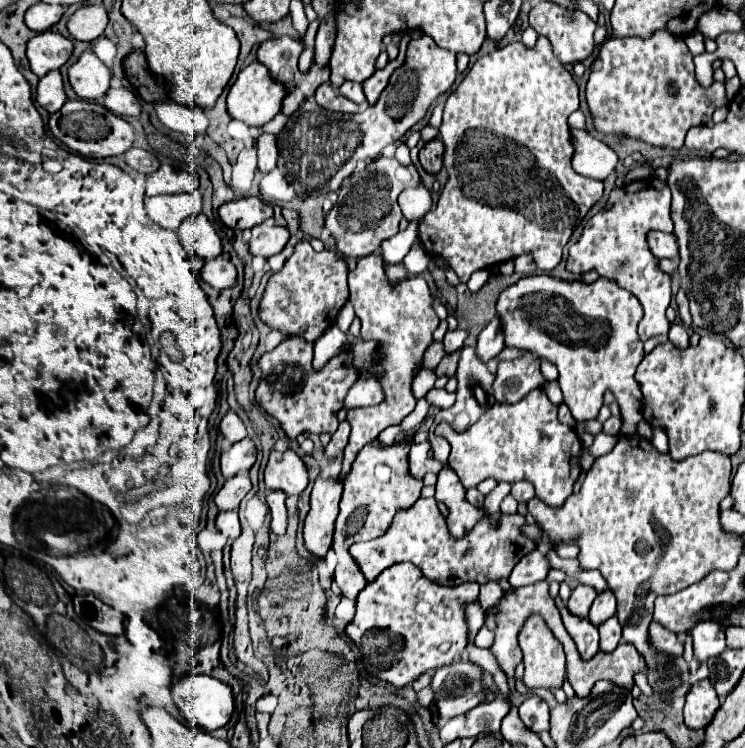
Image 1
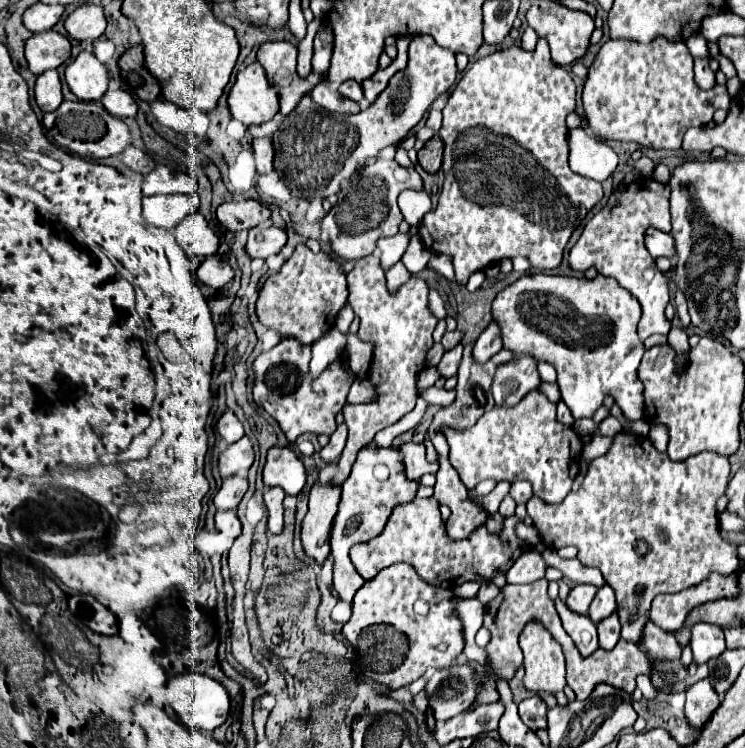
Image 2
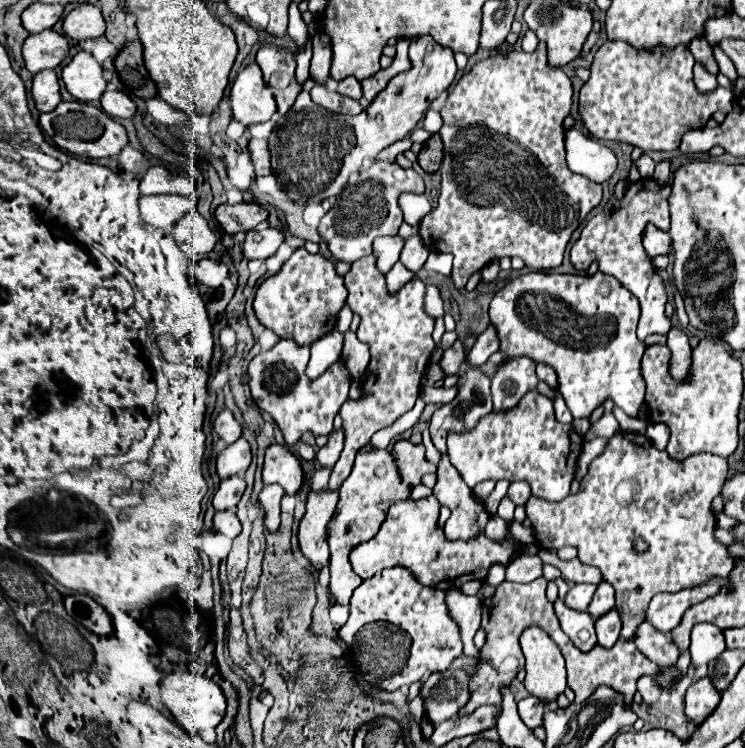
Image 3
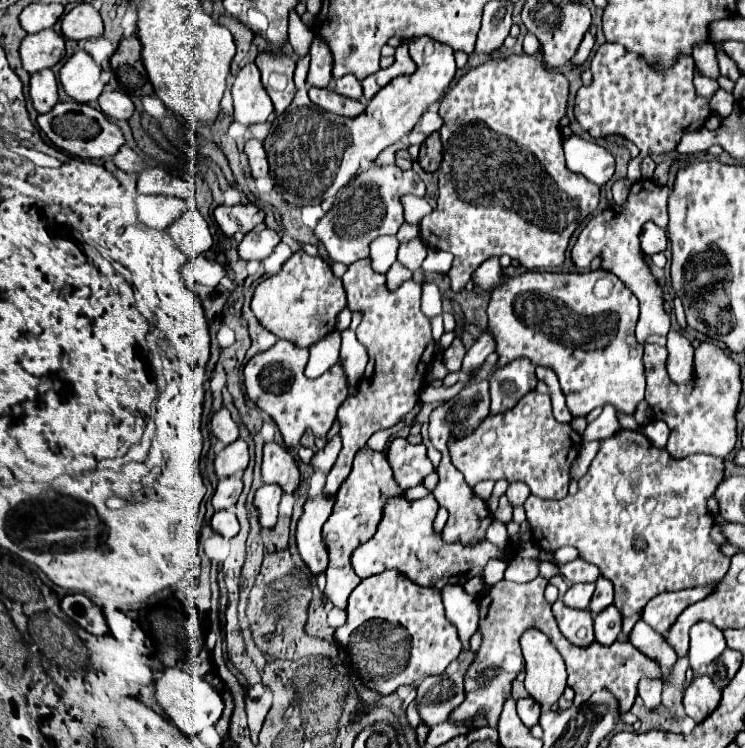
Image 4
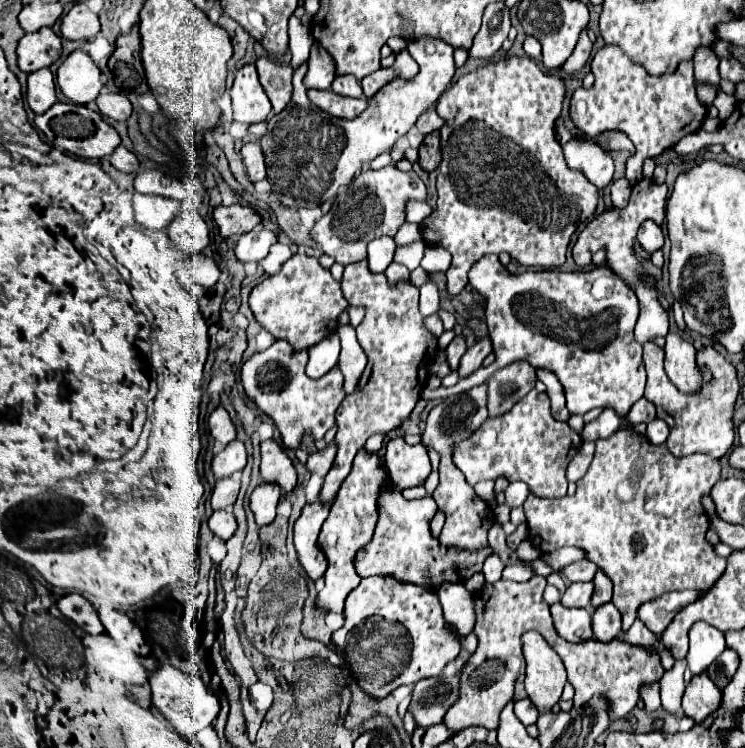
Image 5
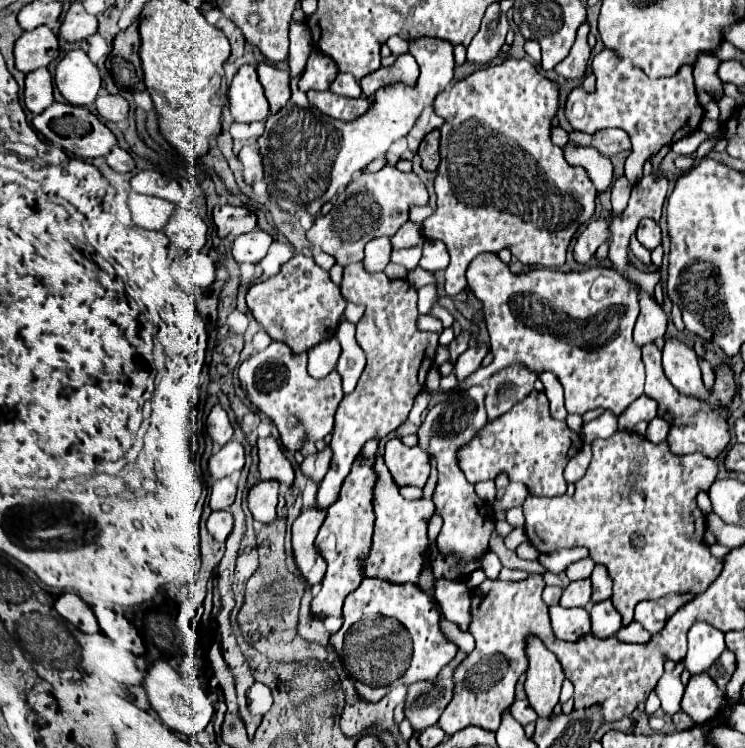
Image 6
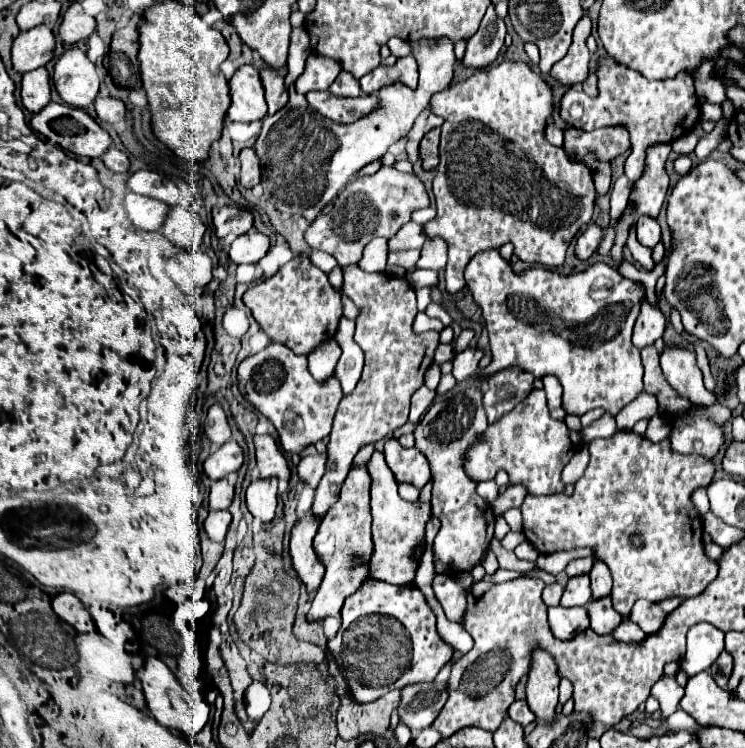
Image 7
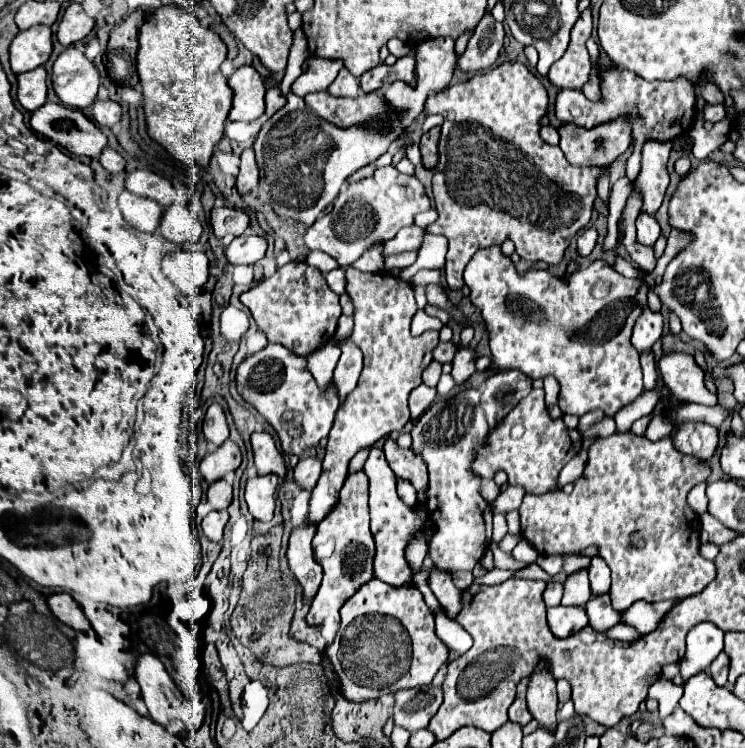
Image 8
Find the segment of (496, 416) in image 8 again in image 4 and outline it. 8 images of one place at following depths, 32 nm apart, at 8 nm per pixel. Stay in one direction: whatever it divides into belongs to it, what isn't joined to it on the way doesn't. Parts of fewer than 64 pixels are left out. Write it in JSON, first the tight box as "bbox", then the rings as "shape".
{"bbox":[490,360,536,414],"shape":[[[514,360],[512,364],[498,368],[490,378],[490,414],[500,414],[510,408],[530,390],[536,388],[534,364],[528,360]]]}

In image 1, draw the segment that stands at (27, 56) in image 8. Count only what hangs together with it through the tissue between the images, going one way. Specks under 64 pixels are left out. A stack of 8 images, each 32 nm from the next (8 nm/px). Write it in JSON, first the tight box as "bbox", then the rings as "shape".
{"bbox":[26,32,72,76],"shape":[[[58,32],[36,34],[28,40],[26,56],[30,62],[30,70],[36,76],[44,76],[50,70],[58,70],[72,54],[72,42]]]}

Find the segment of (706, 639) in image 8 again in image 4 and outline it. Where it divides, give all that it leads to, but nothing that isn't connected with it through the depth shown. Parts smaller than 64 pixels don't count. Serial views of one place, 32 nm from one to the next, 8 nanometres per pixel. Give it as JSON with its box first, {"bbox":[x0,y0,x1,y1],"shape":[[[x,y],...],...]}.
{"bbox":[688,622,726,672],"shape":[[[696,622],[690,628],[690,652],[688,652],[688,660],[690,660],[690,668],[694,672],[698,672],[702,666],[708,666],[710,662],[714,662],[726,648],[726,640],[724,634],[708,624],[708,622]]]}

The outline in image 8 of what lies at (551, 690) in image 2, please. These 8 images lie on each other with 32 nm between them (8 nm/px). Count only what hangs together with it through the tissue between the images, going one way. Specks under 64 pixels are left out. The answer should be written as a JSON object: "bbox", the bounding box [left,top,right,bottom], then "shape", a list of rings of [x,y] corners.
{"bbox":[528,668,558,732],"shape":[[[540,668],[532,674],[528,686],[528,710],[546,732],[554,732],[558,724],[558,700],[556,700],[556,680]]]}

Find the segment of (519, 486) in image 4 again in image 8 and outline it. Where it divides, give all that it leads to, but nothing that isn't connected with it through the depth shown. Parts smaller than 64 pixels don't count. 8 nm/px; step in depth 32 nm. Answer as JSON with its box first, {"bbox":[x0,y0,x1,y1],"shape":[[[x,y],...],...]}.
{"bbox":[492,486,524,512],"shape":[[[506,486],[502,490],[502,494],[492,502],[492,510],[494,512],[512,512],[512,510],[518,510],[520,504],[522,504],[522,498],[524,498],[524,490],[522,488],[516,488],[516,486]]]}

